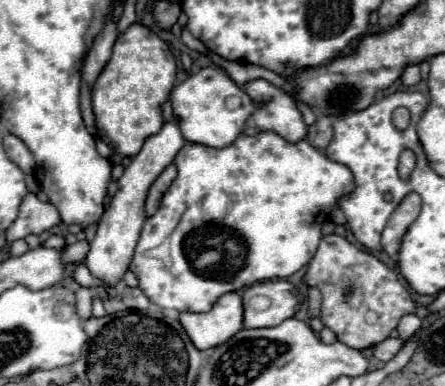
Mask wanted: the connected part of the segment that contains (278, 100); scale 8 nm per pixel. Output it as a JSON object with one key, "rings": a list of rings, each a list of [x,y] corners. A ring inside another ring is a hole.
{"rings":[[[251,80],[243,86],[243,90],[255,102],[265,102],[253,114],[257,130],[277,132],[289,142],[299,142],[307,136],[307,126],[295,106],[295,100],[281,88],[269,84],[267,80]]]}

